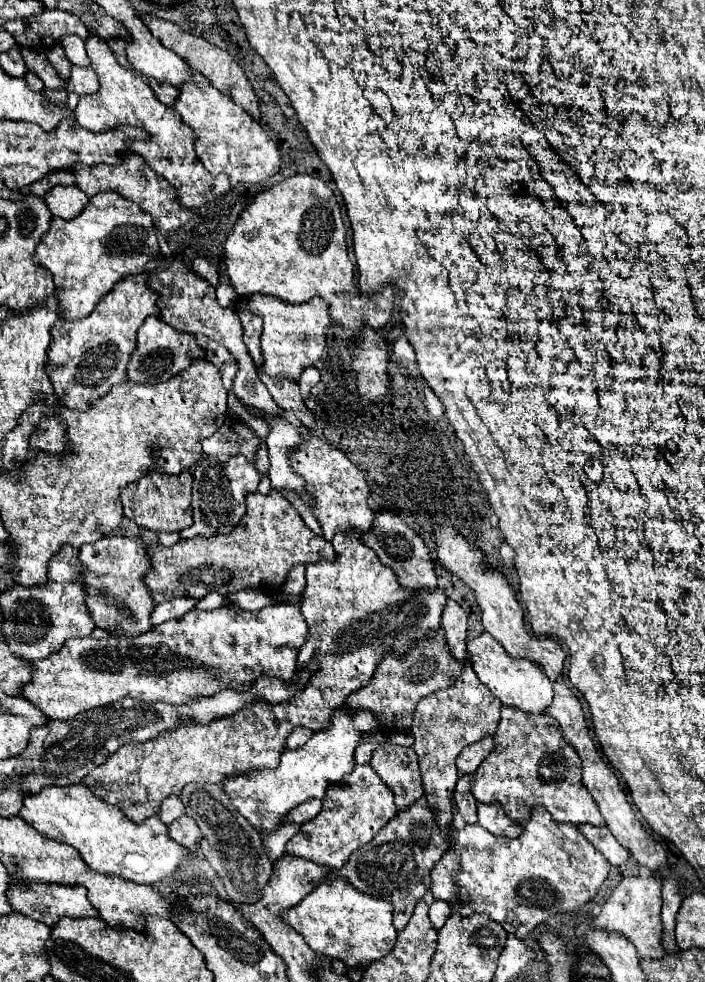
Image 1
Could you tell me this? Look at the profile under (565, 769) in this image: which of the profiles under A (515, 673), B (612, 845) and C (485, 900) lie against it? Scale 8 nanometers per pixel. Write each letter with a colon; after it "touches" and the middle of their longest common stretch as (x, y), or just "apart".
A: touches (523, 711)
B: touches (591, 824)
C: touches (550, 815)

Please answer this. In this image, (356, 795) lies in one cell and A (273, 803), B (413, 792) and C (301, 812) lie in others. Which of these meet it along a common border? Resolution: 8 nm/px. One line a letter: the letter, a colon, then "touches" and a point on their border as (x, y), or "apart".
A: touches (338, 782)
B: touches (386, 785)
C: touches (315, 815)

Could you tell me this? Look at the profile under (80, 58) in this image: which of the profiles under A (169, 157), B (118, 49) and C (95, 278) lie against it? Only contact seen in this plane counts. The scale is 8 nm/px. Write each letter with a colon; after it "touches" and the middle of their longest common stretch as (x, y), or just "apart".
A: touches (87, 53)
B: apart
C: apart

